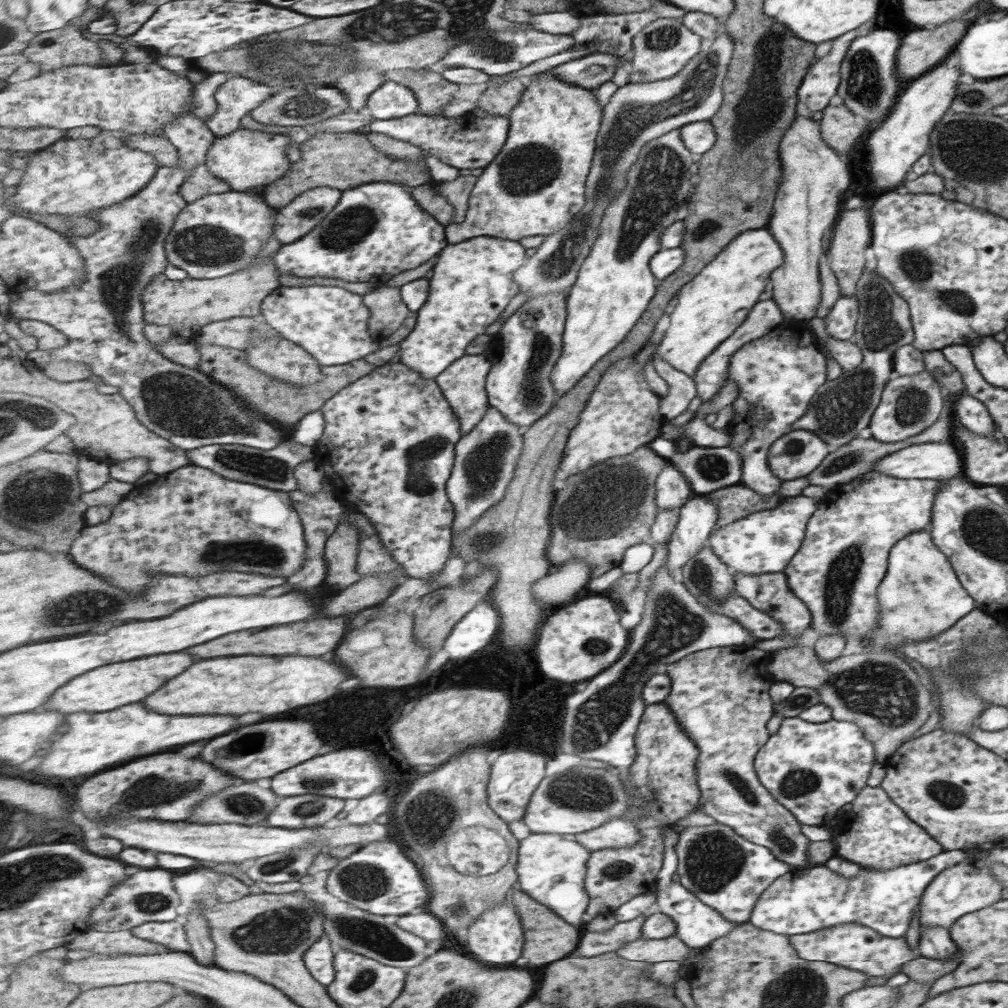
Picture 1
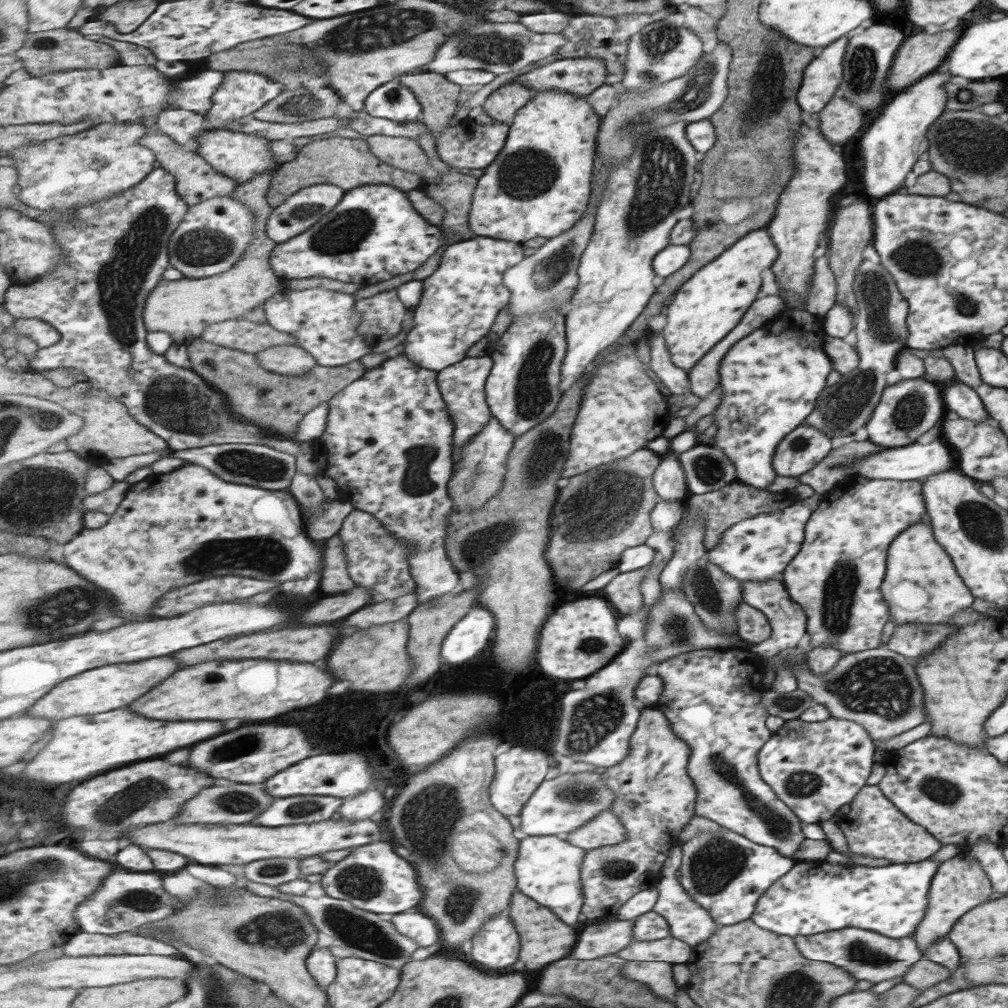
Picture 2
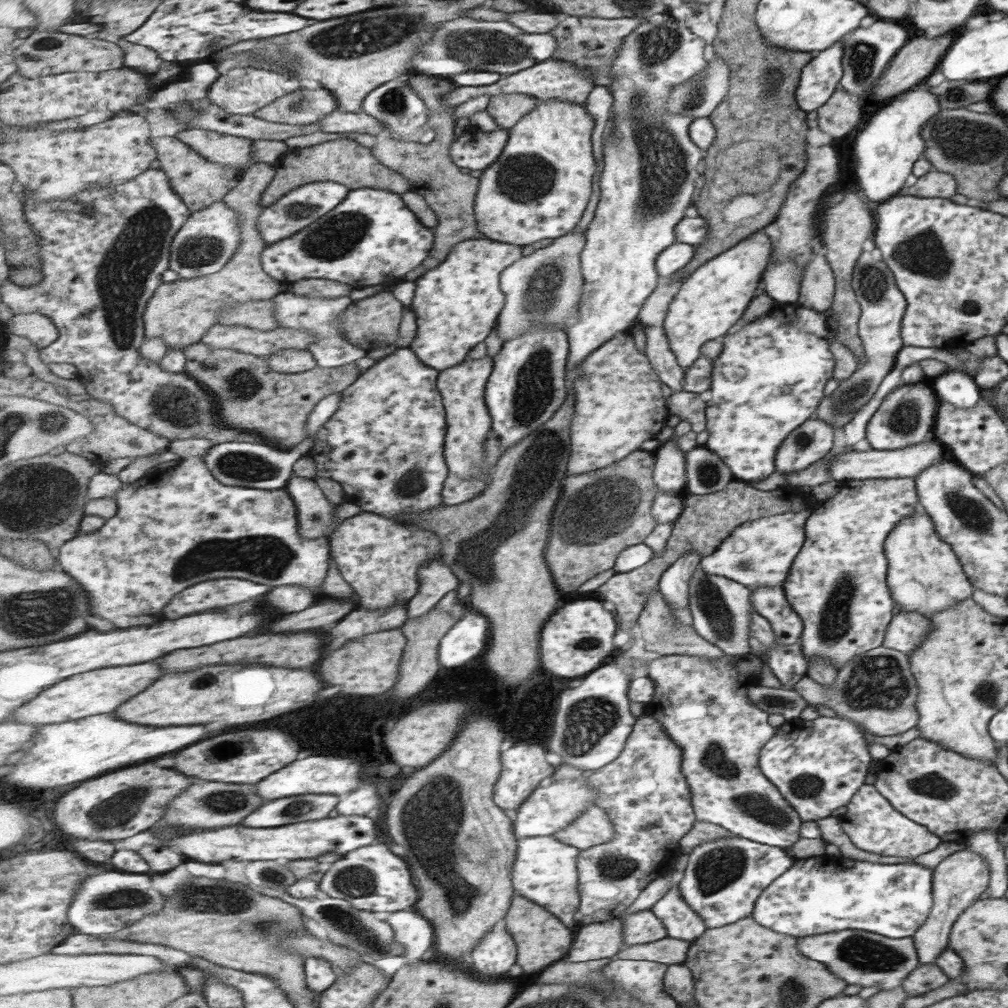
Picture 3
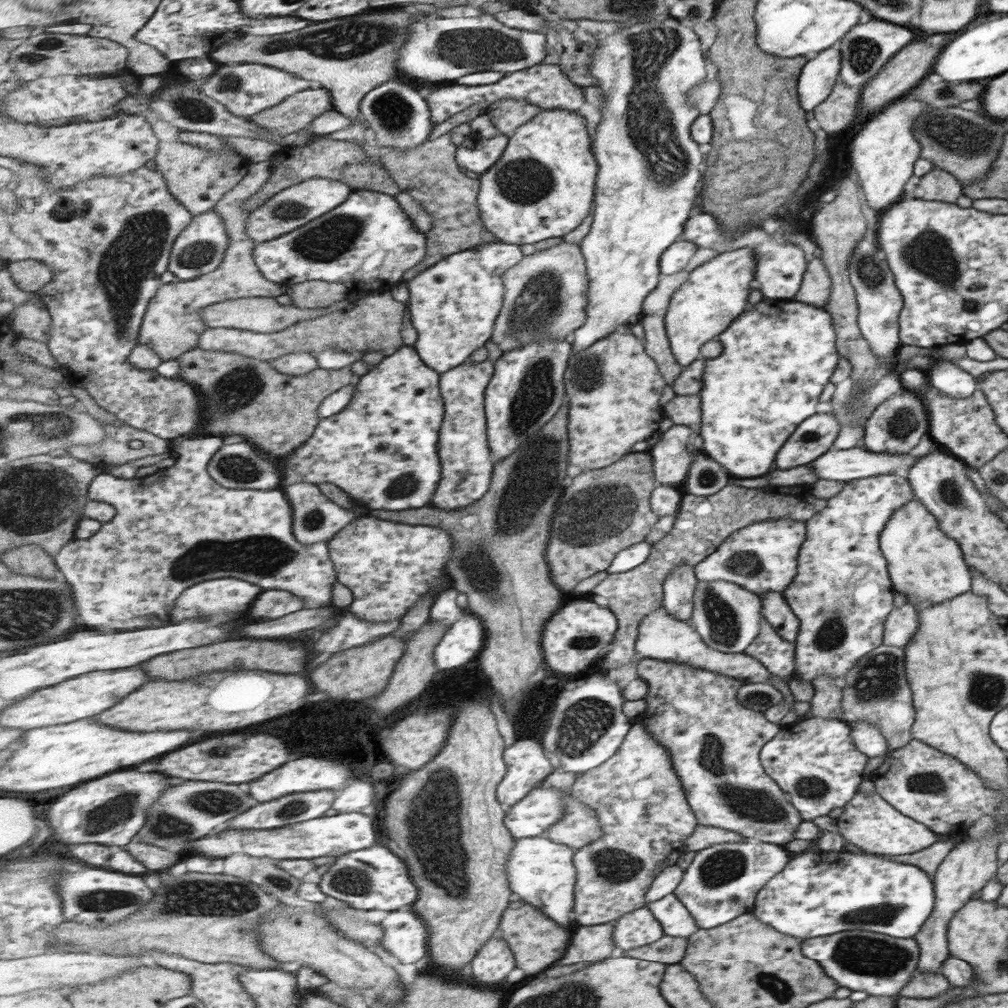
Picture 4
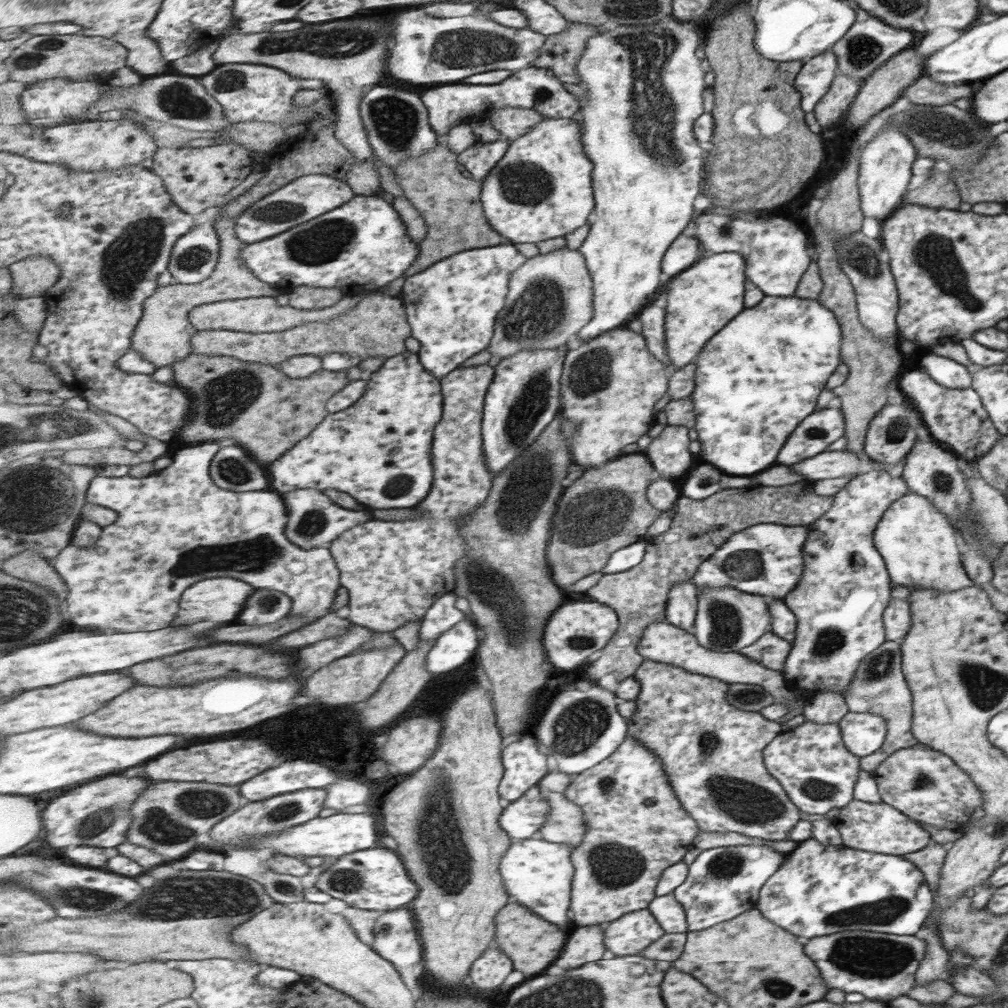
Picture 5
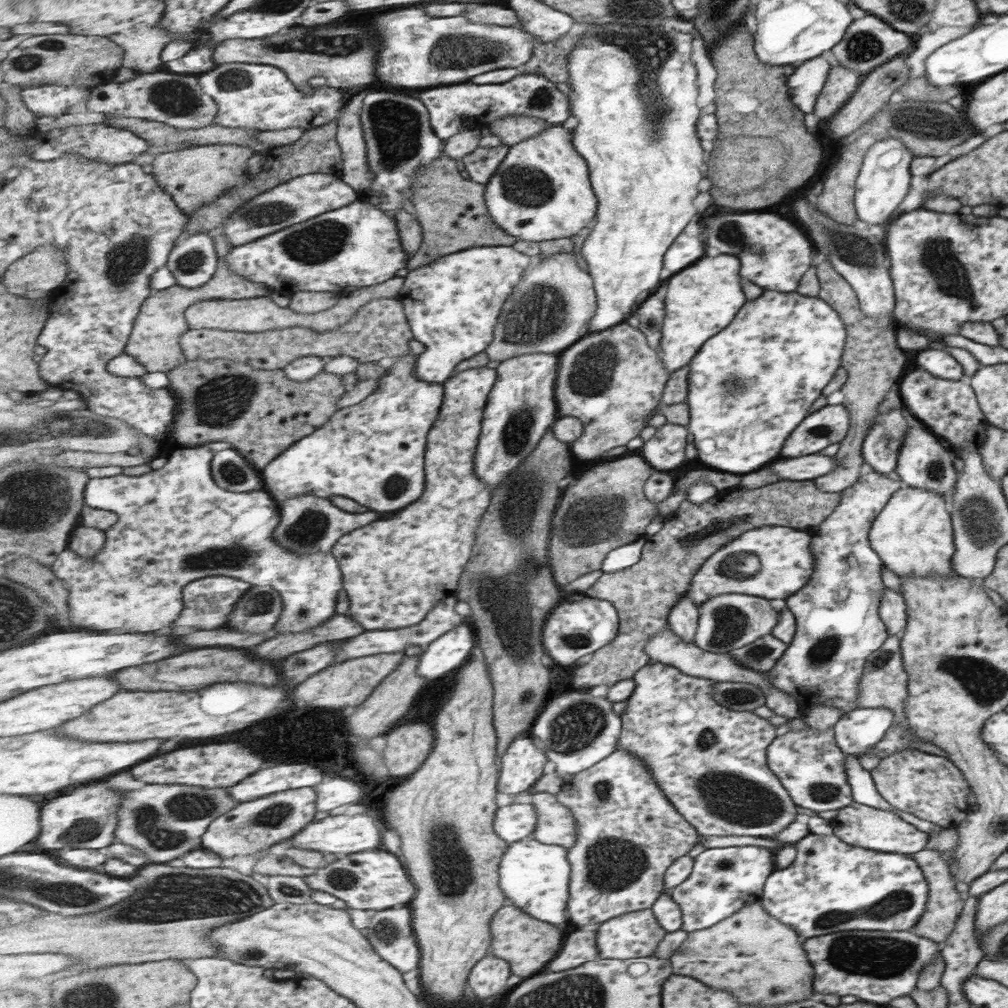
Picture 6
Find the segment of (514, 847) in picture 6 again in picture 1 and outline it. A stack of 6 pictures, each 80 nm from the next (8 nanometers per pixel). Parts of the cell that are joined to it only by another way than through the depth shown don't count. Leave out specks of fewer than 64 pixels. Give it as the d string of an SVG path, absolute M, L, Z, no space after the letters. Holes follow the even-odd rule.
M532 833L520 841L520 858L518 859L517 872L521 890L528 892L541 904L553 908L561 918L565 918L569 924L583 924L583 914L590 905L590 896L587 891L585 874L588 874L588 863L592 850L575 839L564 834L557 833Z

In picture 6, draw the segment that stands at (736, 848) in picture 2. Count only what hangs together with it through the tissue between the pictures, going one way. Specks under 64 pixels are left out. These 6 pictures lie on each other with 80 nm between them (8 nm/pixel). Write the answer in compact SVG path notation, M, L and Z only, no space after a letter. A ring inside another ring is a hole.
M750 845L705 849L692 861L689 876L669 892L673 902L679 905L682 914L680 928L686 933L712 927L746 904L758 901L765 880L775 870L773 851Z

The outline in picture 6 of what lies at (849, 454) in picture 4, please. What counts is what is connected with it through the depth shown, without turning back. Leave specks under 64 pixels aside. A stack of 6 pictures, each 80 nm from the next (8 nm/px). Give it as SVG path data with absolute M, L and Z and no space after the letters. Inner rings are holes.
M809 454L797 460L777 460L771 470L783 480L805 481L830 474L836 468L833 457L823 454Z

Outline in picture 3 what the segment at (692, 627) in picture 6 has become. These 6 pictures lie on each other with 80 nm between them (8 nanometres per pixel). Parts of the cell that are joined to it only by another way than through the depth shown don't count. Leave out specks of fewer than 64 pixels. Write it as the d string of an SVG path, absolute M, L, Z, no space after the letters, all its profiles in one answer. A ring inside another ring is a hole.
M685 551L675 563L660 576L659 588L667 608L672 612L688 608L689 582L698 568L700 556L697 551Z

